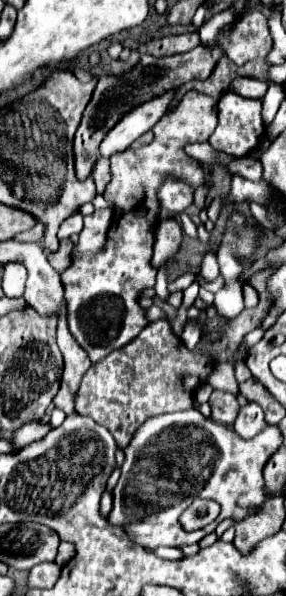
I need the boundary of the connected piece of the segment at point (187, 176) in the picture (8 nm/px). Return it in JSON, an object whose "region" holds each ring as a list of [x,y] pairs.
{"region":[[[190,91],[180,105],[154,125],[154,141],[142,149],[126,149],[110,159],[112,181],[104,197],[114,203],[114,221],[100,255],[80,255],[74,247],[70,265],[62,273],[68,305],[68,327],[92,363],[102,361],[114,349],[130,343],[148,325],[146,311],[138,305],[144,289],[154,287],[156,267],[152,267],[154,229],[158,225],[158,189],[166,175],[176,175],[192,187],[204,181],[204,169],[190,159],[182,147],[186,143],[208,141],[218,123],[216,99]]]}

